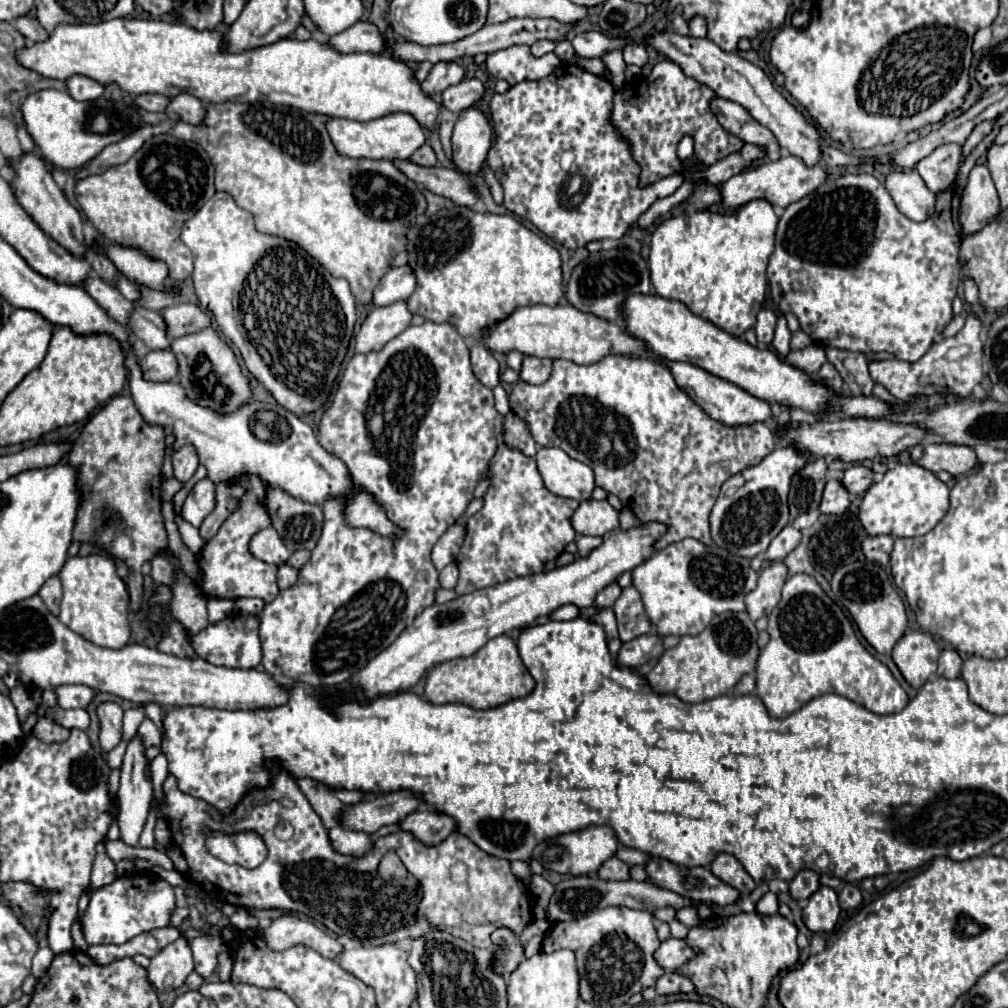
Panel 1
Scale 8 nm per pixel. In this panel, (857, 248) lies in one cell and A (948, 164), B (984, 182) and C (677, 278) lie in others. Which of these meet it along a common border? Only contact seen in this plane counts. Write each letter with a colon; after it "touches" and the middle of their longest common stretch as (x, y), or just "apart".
A: touches (946, 190)
B: touches (958, 215)
C: touches (770, 256)

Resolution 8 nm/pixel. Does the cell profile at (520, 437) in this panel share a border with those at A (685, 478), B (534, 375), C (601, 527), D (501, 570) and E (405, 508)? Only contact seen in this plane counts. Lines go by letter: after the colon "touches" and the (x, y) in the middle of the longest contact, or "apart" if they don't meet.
A: touches (526, 426)
B: apart
C: apart
D: touches (516, 447)
E: touches (502, 427)

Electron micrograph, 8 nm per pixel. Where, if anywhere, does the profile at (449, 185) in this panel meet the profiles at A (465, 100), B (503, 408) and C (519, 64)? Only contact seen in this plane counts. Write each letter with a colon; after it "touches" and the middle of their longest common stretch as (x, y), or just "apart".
A: apart
B: apart
C: apart

